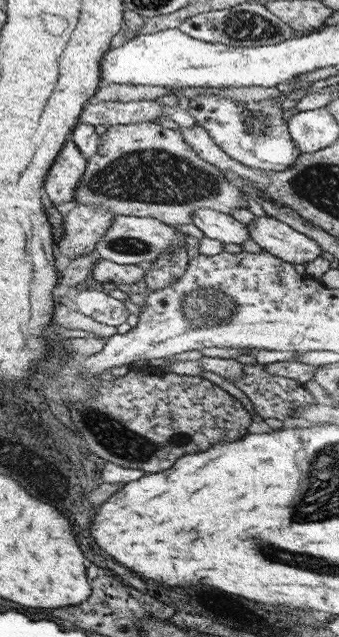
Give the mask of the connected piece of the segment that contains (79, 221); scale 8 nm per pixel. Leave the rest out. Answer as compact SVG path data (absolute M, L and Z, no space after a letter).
M77 204L62 219L63 234L54 244L57 254L73 260L89 254L96 242L107 234L107 227L115 214L110 210L92 204Z

